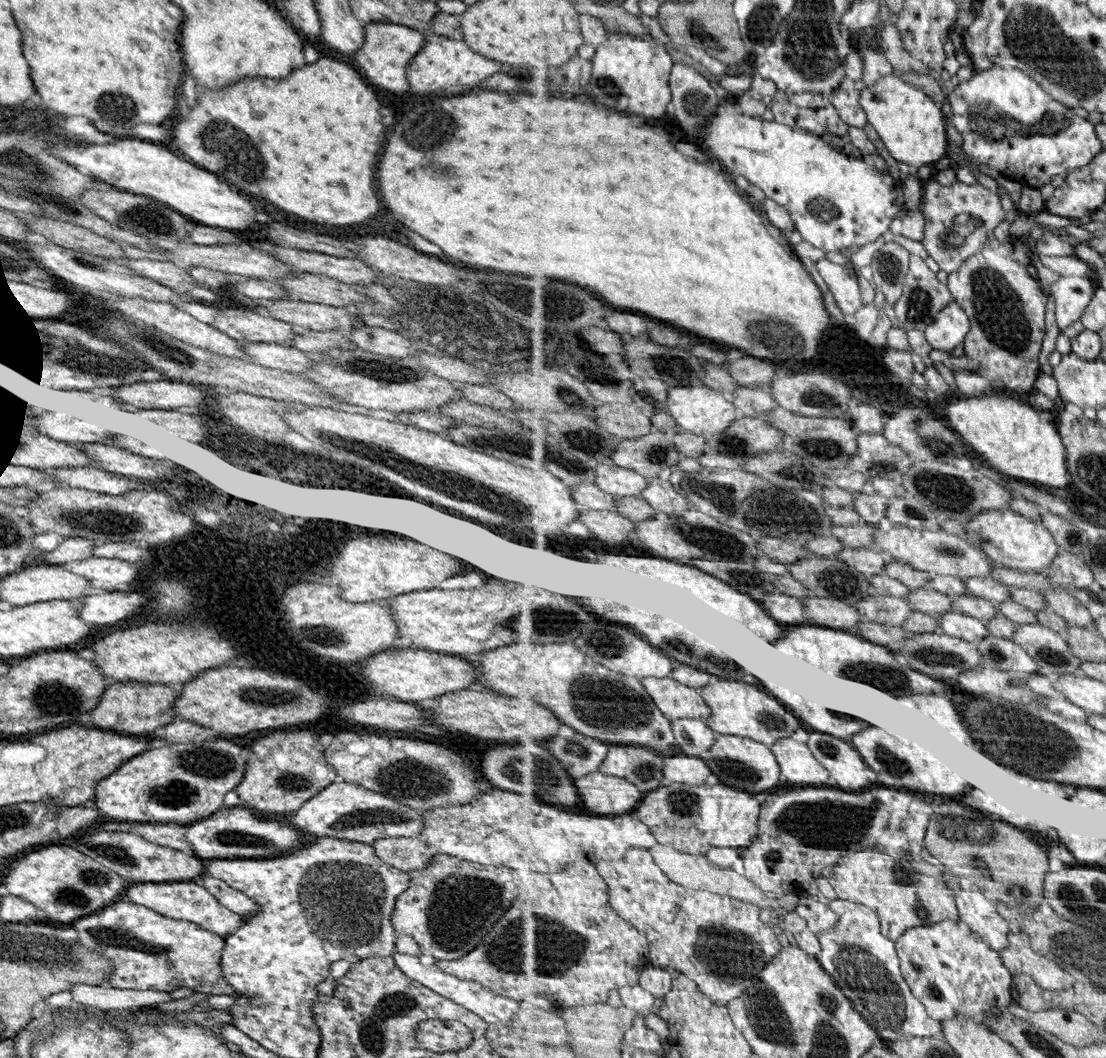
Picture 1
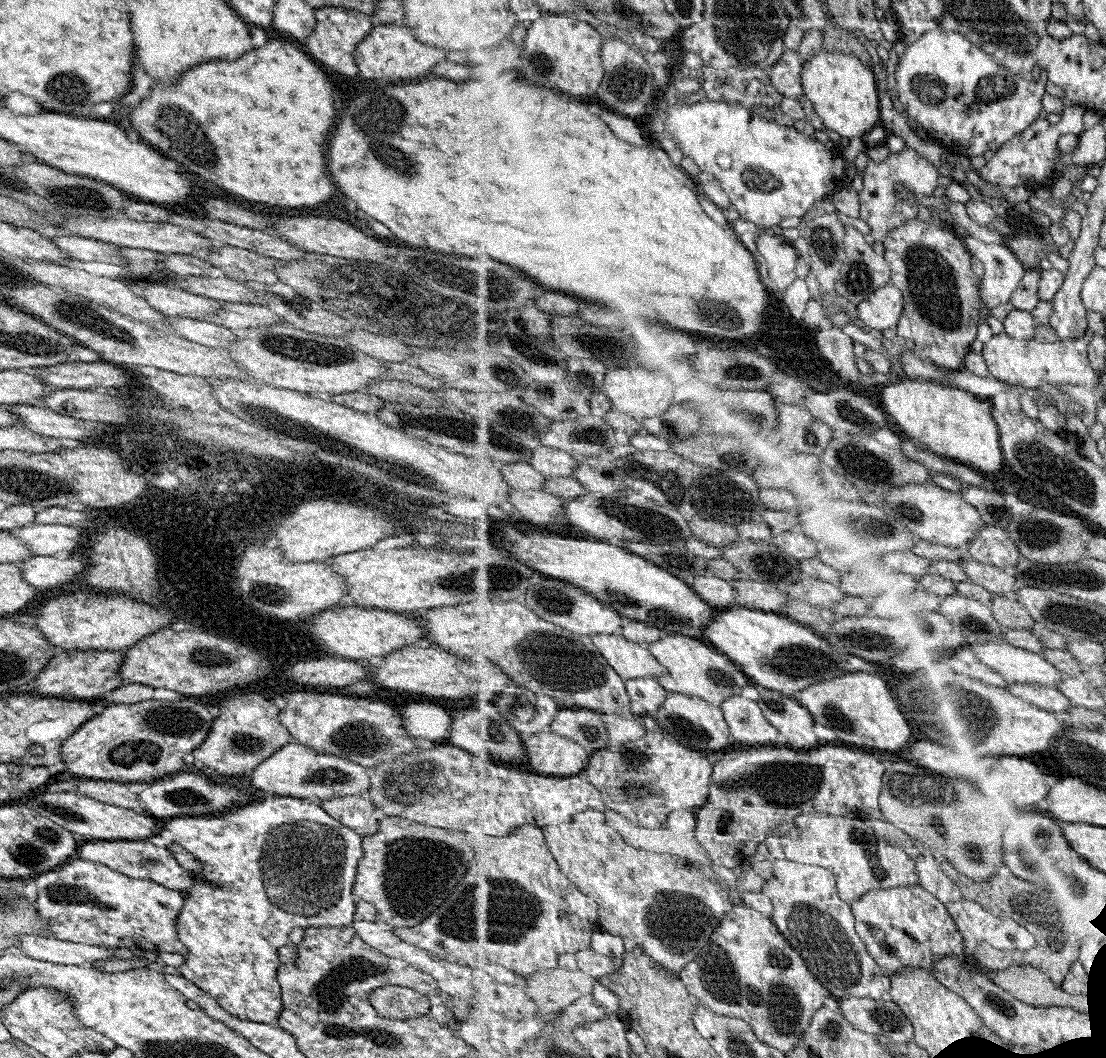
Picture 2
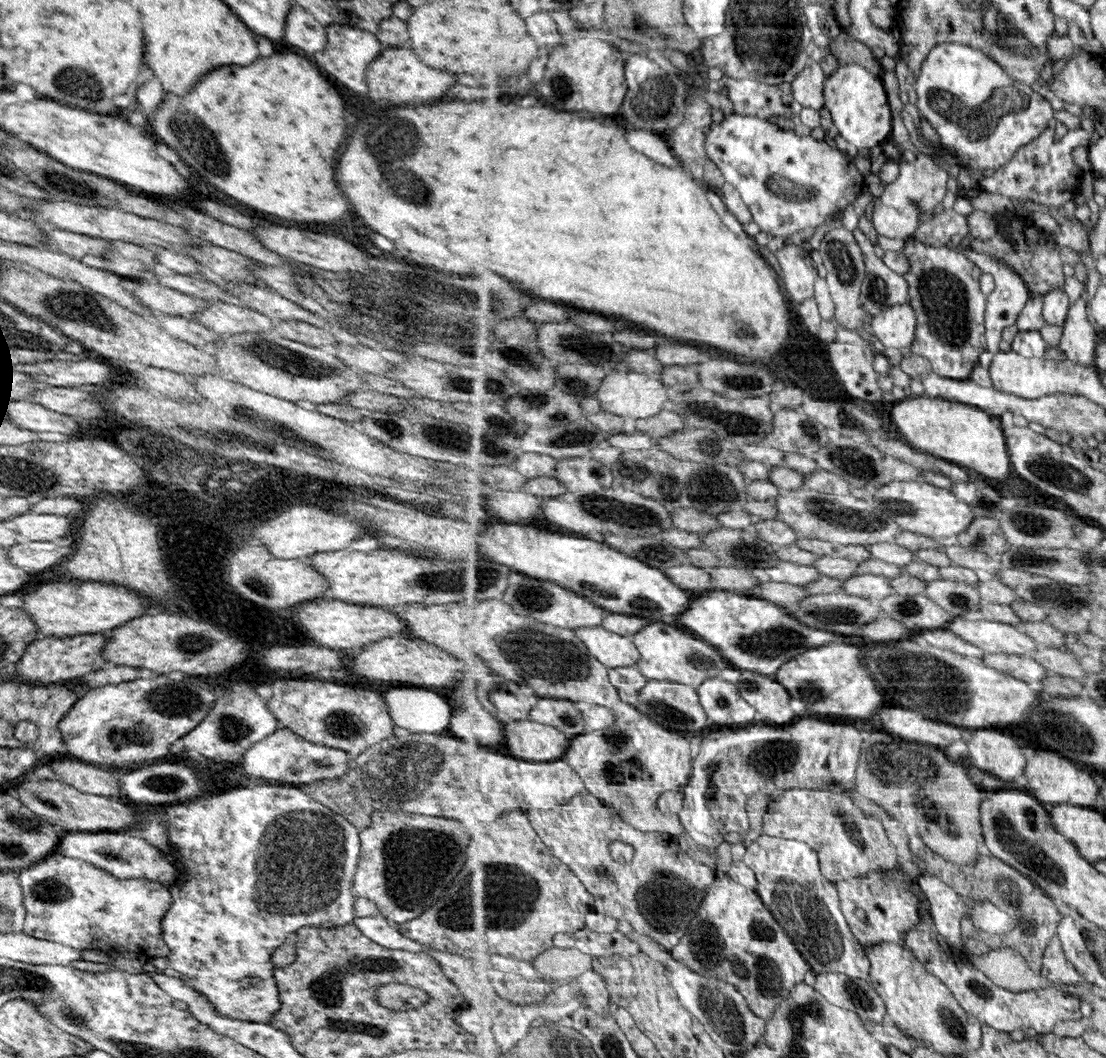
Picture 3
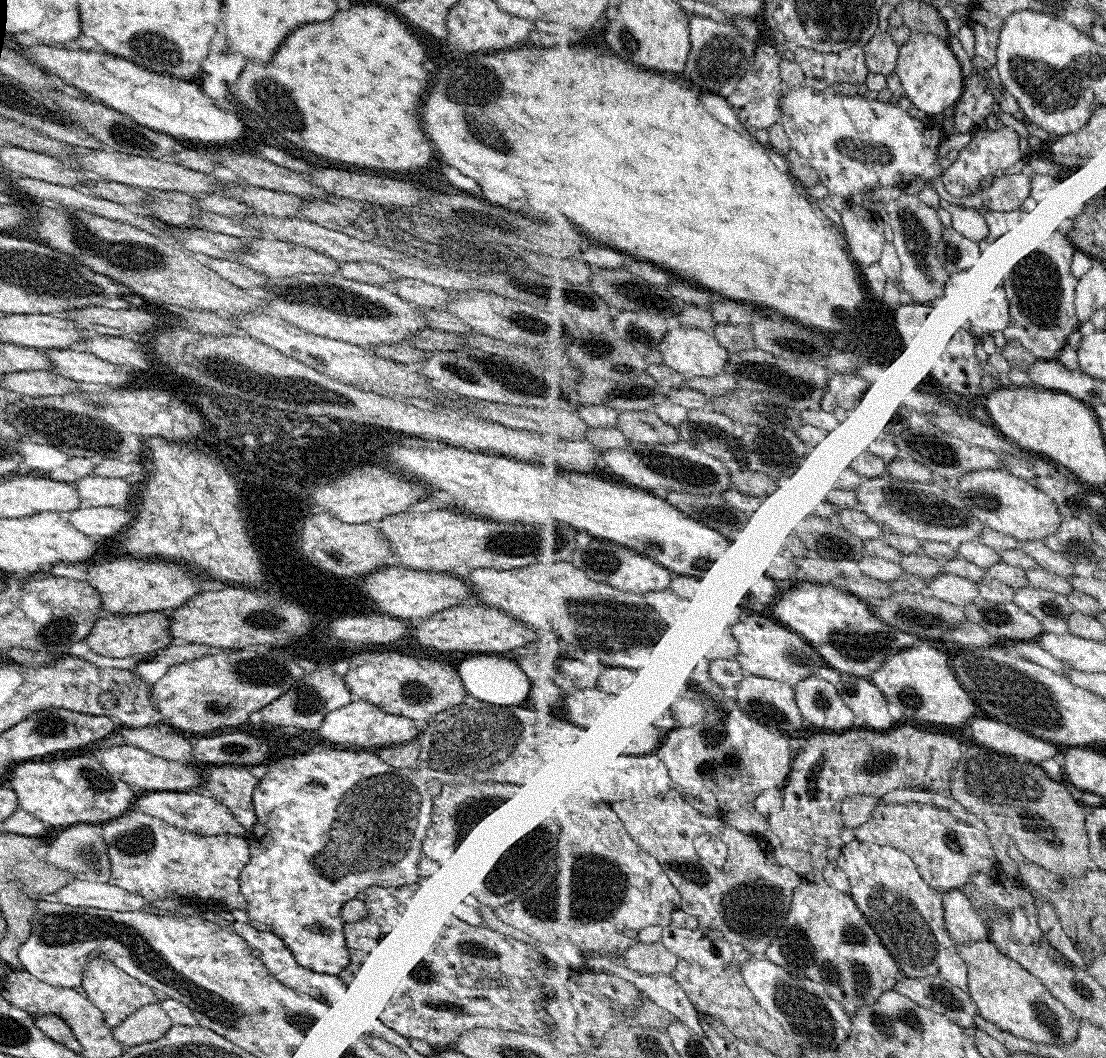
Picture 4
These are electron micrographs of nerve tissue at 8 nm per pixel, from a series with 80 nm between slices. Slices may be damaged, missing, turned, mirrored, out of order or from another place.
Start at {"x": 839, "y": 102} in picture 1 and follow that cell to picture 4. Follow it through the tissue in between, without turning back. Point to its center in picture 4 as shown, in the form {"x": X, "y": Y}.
{"x": 883, "y": 54}

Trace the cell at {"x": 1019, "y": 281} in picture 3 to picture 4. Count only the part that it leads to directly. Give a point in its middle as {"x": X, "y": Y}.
{"x": 1094, "y": 291}

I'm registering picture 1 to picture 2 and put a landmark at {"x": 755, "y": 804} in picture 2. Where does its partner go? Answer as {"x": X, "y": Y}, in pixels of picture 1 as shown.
{"x": 801, "y": 844}

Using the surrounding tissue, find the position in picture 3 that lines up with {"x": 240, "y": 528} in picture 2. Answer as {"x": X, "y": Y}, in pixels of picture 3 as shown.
{"x": 237, "y": 521}

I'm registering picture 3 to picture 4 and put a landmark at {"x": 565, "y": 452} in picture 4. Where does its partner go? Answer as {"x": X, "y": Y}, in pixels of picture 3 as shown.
{"x": 488, "y": 500}

